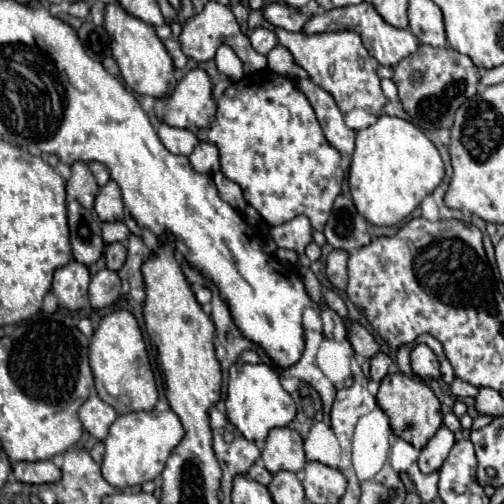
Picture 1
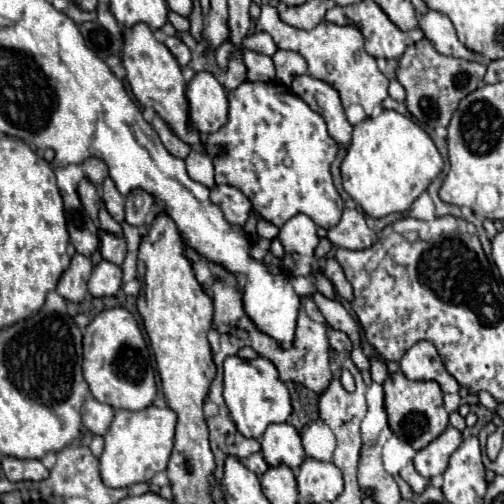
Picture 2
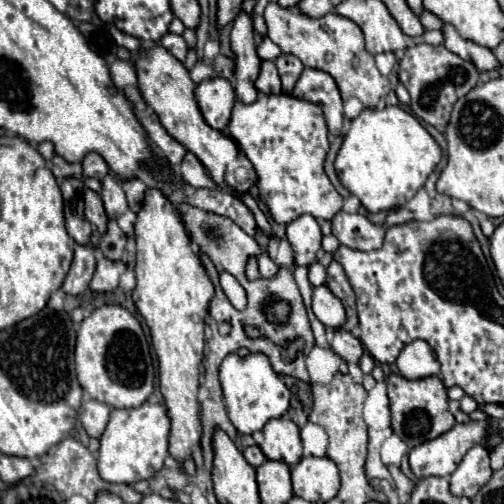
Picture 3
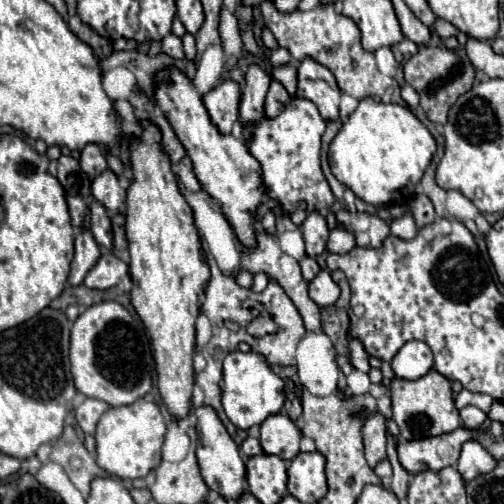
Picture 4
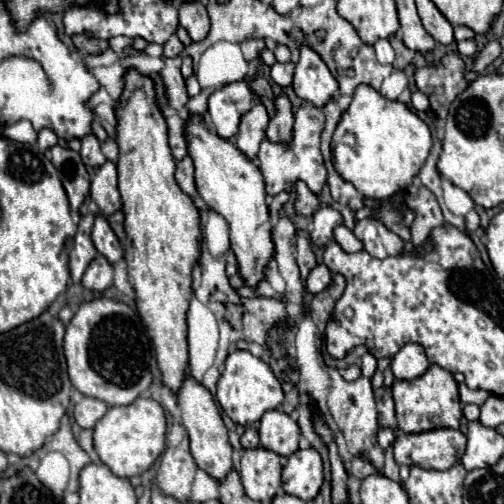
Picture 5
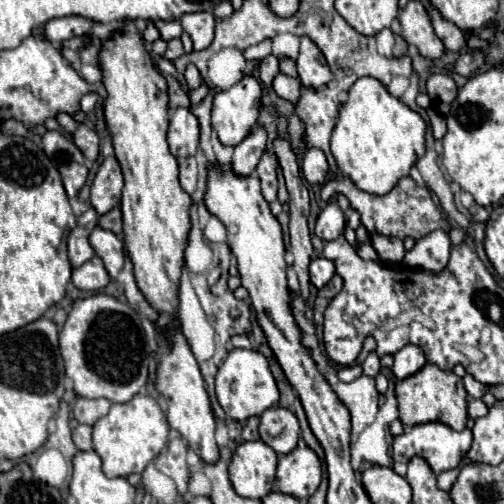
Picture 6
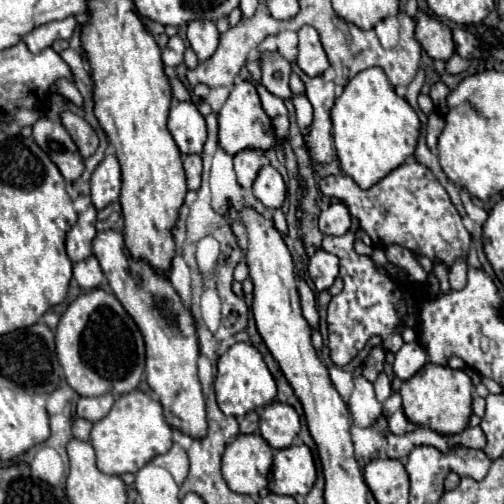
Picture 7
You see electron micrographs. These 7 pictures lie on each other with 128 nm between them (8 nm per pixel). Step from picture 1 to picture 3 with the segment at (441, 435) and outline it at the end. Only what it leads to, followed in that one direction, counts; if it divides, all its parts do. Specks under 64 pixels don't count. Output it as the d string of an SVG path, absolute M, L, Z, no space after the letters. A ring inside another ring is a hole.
M488 422L454 424L442 436L410 450L410 468L418 478L450 476L460 464L464 452L480 444L488 434Z

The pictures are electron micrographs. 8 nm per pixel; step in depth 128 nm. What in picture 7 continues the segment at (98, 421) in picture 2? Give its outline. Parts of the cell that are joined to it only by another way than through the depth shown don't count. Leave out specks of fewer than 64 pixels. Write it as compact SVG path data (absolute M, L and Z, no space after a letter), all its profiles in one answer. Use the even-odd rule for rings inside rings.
M104 394L104 396L96 396L96 398L80 398L76 412L80 418L84 418L88 422L98 422L110 412L112 404L114 404L112 394Z

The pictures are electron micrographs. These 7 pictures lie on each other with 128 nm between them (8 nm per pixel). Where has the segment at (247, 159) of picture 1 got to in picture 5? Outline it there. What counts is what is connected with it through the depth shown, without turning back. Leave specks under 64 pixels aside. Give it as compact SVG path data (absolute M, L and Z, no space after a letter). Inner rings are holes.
M300 106L294 114L294 128L292 138L288 142L270 142L268 138L262 140L258 160L260 170L266 182L266 194L276 196L278 192L292 192L298 180L306 182L308 188L318 196L326 184L326 168L320 154L320 134L324 130L324 114L316 106Z

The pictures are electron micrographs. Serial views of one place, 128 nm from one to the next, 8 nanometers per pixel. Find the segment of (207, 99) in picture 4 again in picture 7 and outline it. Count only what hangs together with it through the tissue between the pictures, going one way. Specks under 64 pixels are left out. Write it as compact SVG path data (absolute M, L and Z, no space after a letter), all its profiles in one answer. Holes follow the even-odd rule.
M242 80L238 84L234 84L228 100L224 102L222 110L218 112L218 128L220 128L220 146L228 152L228 154L236 154L244 148L256 148L256 150L268 150L276 146L276 138L274 138L274 128L272 128L272 120L270 116L264 112L262 104L260 104L260 96L254 88L254 84Z

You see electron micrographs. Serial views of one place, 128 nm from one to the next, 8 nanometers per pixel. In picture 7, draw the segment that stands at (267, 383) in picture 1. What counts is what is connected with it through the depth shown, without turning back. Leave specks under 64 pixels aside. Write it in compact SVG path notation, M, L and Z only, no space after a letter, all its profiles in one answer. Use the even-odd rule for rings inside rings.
M238 342L224 356L218 360L218 374L214 380L214 390L216 390L216 400L218 406L224 414L242 418L244 414L272 402L276 398L276 382L268 370L268 366L262 360L262 354L252 346Z

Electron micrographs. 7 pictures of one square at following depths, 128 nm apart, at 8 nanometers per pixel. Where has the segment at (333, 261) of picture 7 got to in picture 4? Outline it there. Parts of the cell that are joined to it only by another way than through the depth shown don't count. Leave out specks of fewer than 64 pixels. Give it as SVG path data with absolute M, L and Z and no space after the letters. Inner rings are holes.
M322 270L312 282L310 282L310 298L320 306L320 308L328 308L332 304L336 304L340 296L340 288L336 288L336 282L330 278L330 274L326 270Z

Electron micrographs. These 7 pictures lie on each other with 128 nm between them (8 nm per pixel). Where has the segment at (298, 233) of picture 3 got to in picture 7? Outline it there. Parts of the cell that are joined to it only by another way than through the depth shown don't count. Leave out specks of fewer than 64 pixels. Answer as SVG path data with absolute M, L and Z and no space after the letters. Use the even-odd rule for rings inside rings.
M342 202L332 204L328 210L324 210L320 214L320 232L322 234L342 236L348 230L350 230L350 214Z

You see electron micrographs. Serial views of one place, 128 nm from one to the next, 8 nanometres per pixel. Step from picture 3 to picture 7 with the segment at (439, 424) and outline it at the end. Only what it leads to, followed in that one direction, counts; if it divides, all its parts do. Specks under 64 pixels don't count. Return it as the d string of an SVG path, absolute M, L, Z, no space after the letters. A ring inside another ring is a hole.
M426 362L420 372L410 380L404 380L400 386L402 408L406 418L418 426L430 426L440 434L458 434L462 432L472 414L472 380L462 370L452 370L448 366L438 366Z

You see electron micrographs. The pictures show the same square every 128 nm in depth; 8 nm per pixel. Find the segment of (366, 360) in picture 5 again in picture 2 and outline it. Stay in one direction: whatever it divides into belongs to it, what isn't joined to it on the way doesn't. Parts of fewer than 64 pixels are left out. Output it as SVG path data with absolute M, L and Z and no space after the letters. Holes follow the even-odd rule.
M330 330L328 332L328 340L330 340L332 350L336 350L336 352L340 352L340 350L348 350L350 352L350 348L352 348L350 338L344 332L340 332L340 330Z

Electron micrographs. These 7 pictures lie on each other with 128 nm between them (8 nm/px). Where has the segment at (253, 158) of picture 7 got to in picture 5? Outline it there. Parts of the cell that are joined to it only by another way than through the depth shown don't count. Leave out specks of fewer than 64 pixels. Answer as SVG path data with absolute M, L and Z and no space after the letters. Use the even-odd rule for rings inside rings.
M256 102L242 118L240 118L240 128L236 134L236 146L248 156L254 158L258 154L260 142L266 136L266 126L268 126L268 112L262 102Z

